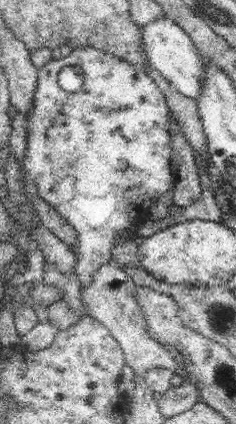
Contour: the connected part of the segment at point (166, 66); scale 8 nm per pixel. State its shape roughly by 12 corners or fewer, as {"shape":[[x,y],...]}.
{"shape":[[181,25],[142,26],[150,66],[193,100],[207,64]]}

